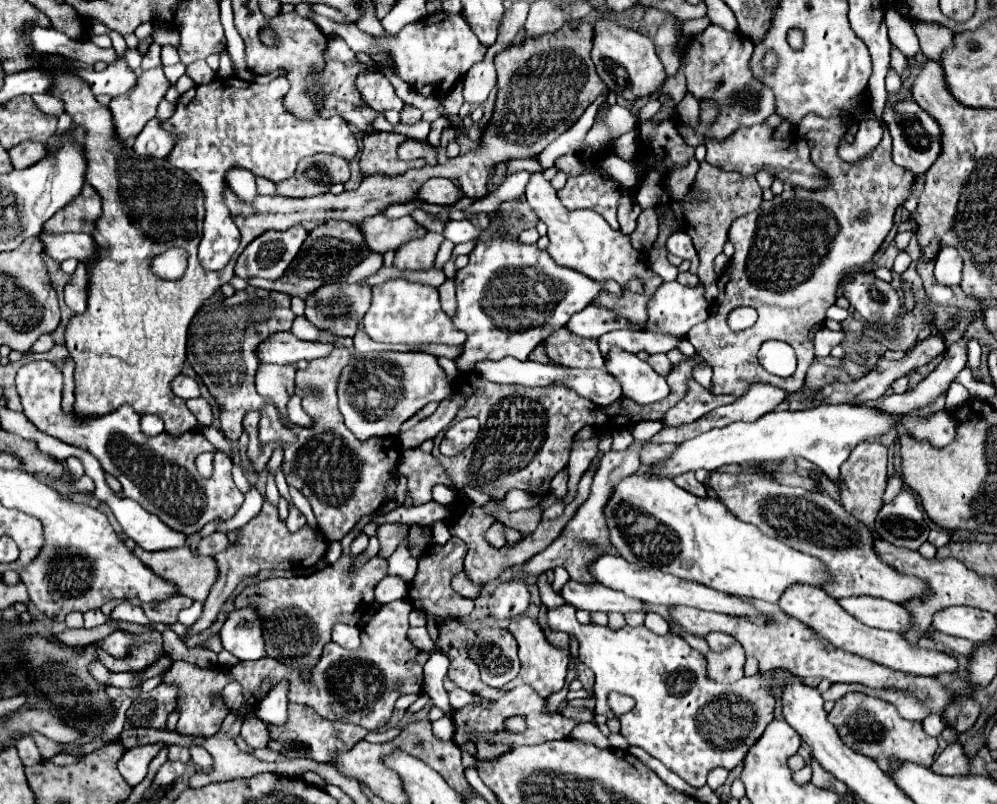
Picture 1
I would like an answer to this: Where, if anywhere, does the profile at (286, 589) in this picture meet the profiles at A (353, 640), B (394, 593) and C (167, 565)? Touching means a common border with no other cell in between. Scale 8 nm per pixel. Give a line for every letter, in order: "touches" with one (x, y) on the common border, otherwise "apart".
A: touches (341, 623)
B: touches (376, 585)
C: apart

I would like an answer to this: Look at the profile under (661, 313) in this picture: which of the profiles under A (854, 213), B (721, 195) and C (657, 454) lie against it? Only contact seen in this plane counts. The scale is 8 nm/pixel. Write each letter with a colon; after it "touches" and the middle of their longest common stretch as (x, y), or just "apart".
A: touches (700, 321)
B: touches (704, 293)
C: apart

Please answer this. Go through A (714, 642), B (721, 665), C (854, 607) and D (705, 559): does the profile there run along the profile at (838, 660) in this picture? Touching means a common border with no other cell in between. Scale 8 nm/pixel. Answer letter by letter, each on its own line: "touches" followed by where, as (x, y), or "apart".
A: touches (723, 632)
B: touches (742, 648)
C: apart
D: touches (759, 599)

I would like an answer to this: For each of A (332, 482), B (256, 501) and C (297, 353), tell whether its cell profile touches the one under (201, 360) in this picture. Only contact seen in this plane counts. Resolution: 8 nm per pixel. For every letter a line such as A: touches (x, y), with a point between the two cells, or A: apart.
A: touches (267, 396)
B: apart
C: touches (263, 342)

